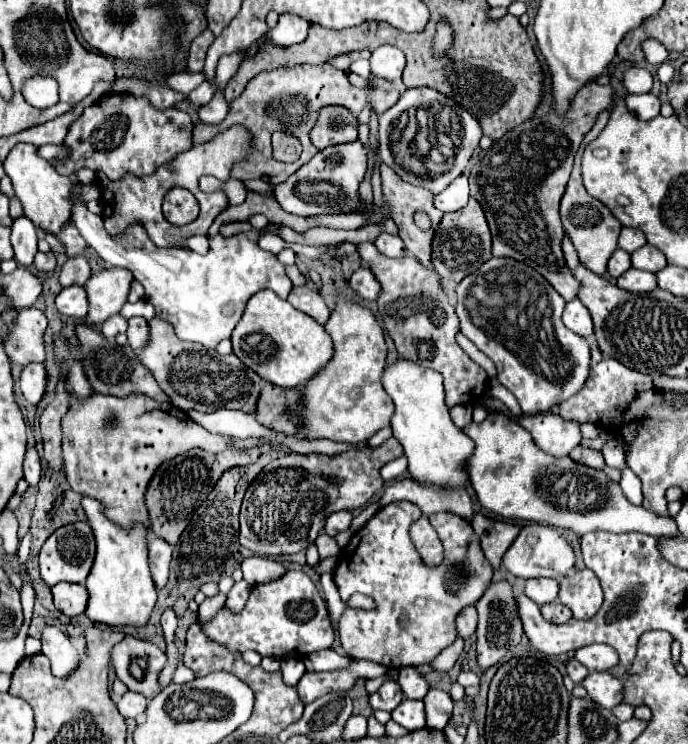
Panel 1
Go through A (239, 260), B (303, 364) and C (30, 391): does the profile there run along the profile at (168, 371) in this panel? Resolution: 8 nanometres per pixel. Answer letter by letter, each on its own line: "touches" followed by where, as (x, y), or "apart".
A: touches (179, 337)
B: touches (248, 367)
C: apart

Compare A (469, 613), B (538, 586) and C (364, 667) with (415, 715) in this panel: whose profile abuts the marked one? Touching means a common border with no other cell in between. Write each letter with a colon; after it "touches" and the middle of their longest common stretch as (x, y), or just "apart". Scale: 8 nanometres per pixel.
A: apart
B: apart
C: apart

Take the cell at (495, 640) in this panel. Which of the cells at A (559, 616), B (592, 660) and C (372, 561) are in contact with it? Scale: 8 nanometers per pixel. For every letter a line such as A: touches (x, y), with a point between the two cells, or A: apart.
A: apart
B: apart
C: touches (483, 592)

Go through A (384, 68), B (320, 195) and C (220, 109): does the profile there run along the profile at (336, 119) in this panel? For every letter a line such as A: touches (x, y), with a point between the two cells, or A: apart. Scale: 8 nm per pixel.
A: apart
B: touches (338, 143)
C: apart

